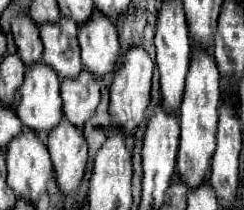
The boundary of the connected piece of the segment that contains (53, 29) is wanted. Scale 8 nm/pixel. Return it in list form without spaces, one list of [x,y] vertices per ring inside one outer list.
[[[60,18],[60,22],[44,24],[40,28],[40,38],[44,44],[42,60],[60,76],[60,80],[74,80],[82,72],[76,32],[76,24],[68,18]]]

